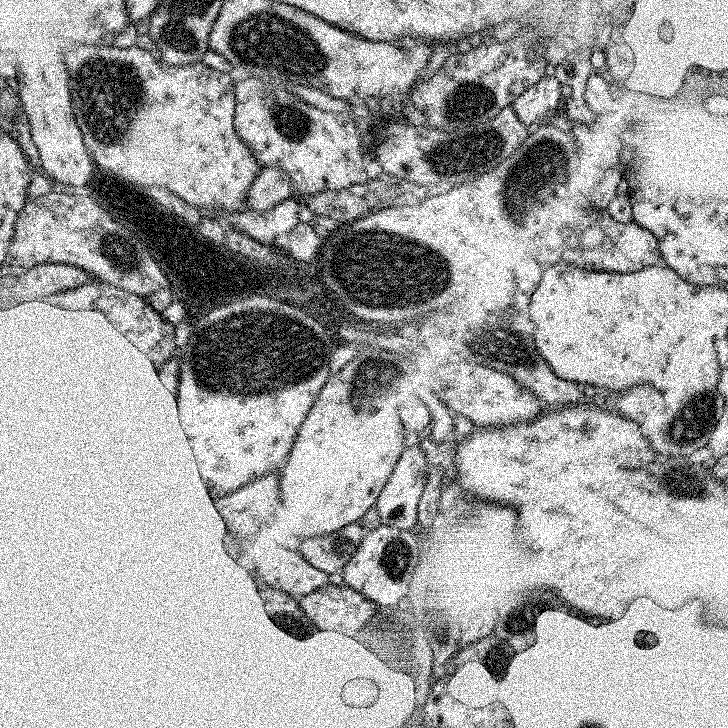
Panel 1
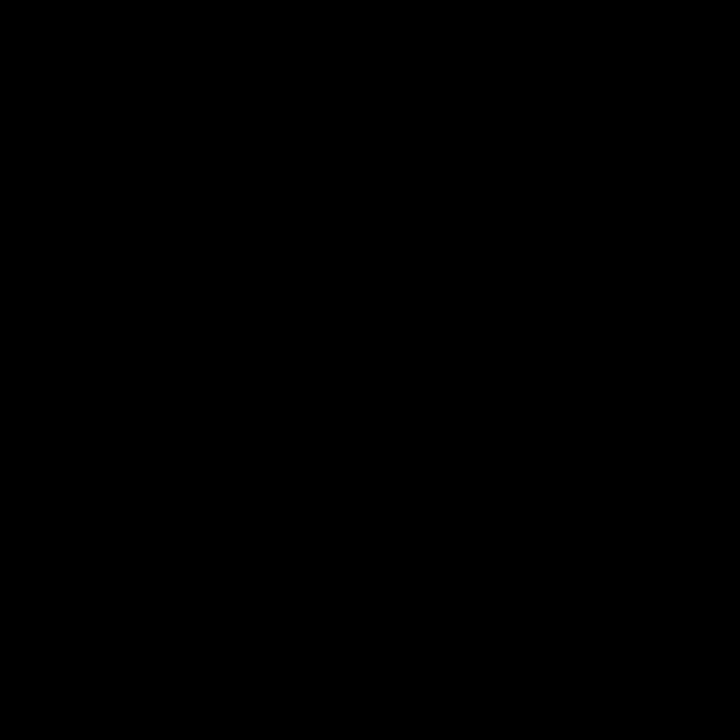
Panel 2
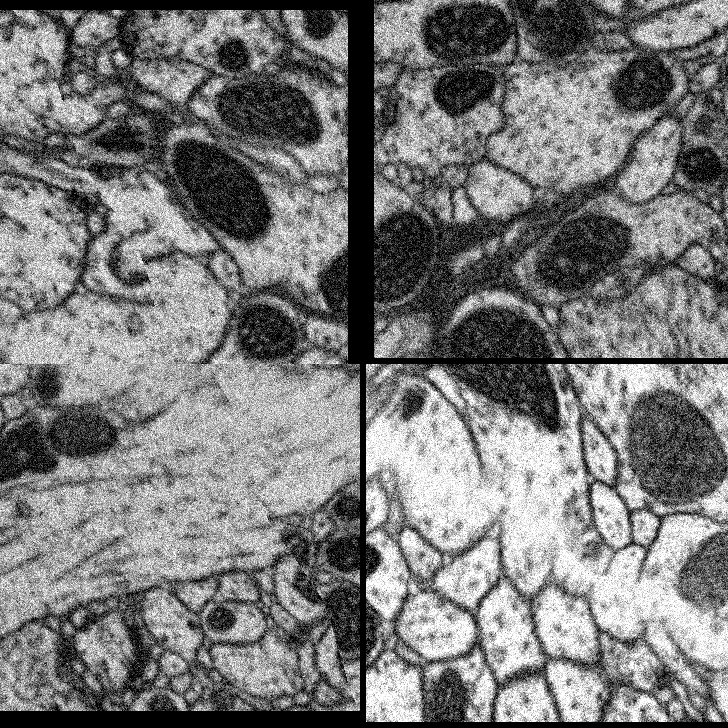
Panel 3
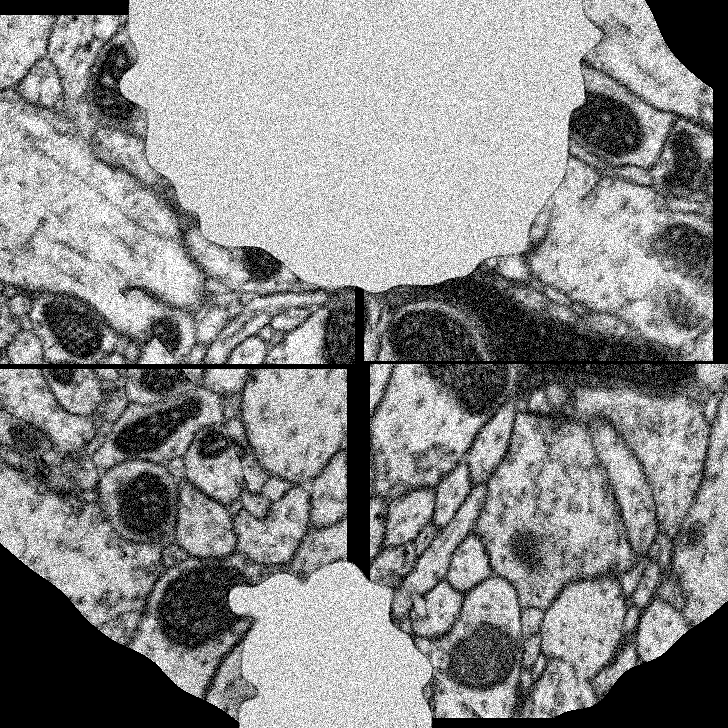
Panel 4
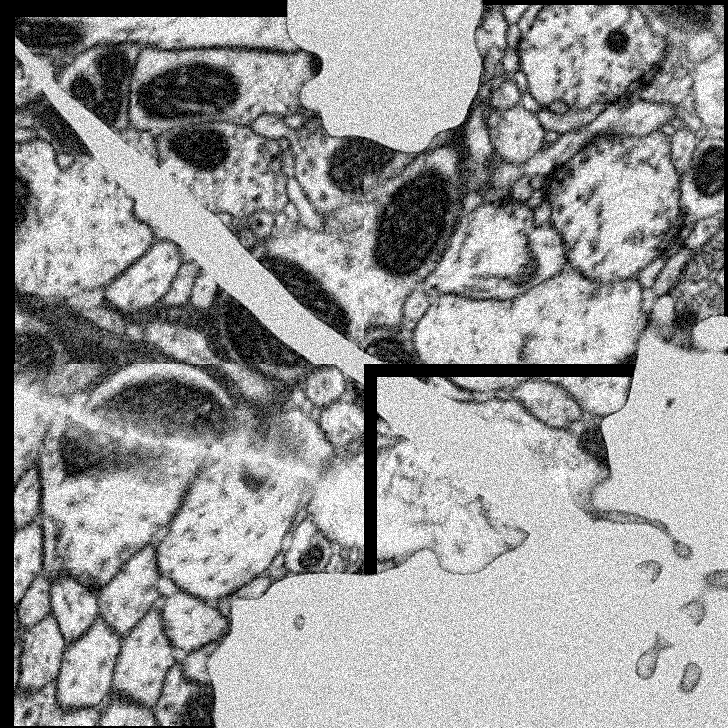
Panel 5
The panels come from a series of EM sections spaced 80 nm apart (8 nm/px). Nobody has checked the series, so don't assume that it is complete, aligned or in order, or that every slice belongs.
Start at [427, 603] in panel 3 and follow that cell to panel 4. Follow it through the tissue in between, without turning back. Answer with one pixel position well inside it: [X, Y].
[206, 530]

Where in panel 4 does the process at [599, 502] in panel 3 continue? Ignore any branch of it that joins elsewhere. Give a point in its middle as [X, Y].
[452, 489]

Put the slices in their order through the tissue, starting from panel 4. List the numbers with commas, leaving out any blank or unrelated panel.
4, 1, 5, 3

